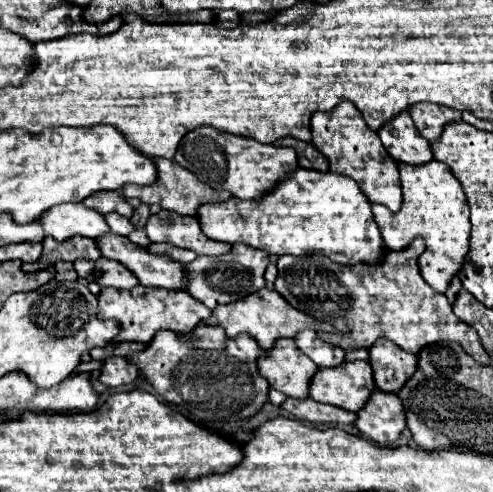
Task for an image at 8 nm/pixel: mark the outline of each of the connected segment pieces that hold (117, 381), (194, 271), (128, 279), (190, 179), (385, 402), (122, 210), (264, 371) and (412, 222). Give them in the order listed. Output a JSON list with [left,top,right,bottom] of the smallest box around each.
[[101,356,139,386],[187,244,269,308],[75,260,139,288],[121,158,229,216],[355,390,407,446],[83,192,133,218],[259,340,317,398],[373,162,469,294]]

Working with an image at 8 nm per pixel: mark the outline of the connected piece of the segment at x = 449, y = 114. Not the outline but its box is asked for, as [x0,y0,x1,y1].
[409,104,461,144]

